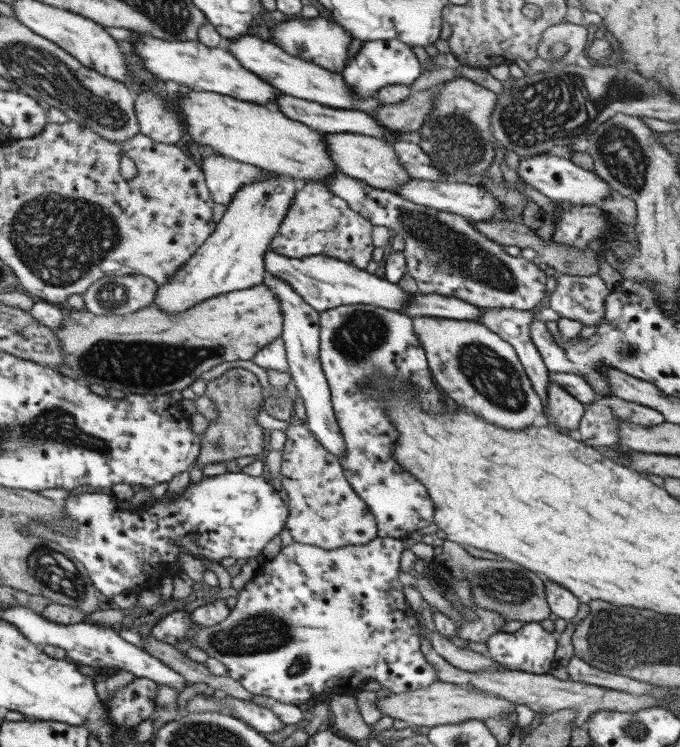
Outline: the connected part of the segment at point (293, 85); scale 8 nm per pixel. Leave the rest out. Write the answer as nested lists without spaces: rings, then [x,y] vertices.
[[[242,36],[240,40],[236,38],[232,42],[226,41],[222,47],[226,48],[230,54],[233,54],[234,58],[246,70],[253,72],[256,76],[264,80],[264,82],[271,84],[280,93],[310,102],[320,103],[332,108],[357,110],[368,114],[372,114],[376,107],[382,105],[377,100],[376,95],[371,96],[371,98],[359,98],[359,100],[353,98],[350,87],[344,82],[340,72],[332,72],[321,66],[316,66],[307,60],[292,56],[278,45],[272,42],[266,42],[266,40],[260,40],[260,37]]]

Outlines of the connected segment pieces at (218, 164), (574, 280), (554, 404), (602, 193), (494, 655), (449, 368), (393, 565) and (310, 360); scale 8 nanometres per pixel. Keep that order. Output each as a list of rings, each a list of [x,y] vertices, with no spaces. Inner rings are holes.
[[[210,155],[201,160],[200,170],[207,181],[212,200],[218,204],[230,204],[240,188],[272,174],[222,155]]]
[[[557,275],[558,284],[549,297],[552,310],[562,318],[577,320],[586,326],[600,324],[605,317],[606,299],[611,293],[600,275]]]
[[[549,382],[548,410],[544,413],[548,426],[559,426],[570,430],[571,435],[579,427],[586,406],[570,395],[558,382]]]
[[[544,152],[529,159],[522,159],[519,163],[518,175],[520,179],[530,184],[553,201],[568,201],[572,204],[600,205],[609,197],[609,184],[596,173],[590,173],[576,166],[570,158],[561,156],[560,153]]]
[[[525,623],[514,633],[498,631],[486,639],[490,659],[495,660],[503,668],[532,672],[534,674],[547,674],[556,665],[556,641],[558,637],[546,630],[541,623]]]
[[[417,316],[412,320],[432,376],[459,407],[514,432],[529,427],[543,413],[540,397],[534,391],[516,351],[485,324],[433,316]]]
[[[376,537],[368,544],[349,544],[342,548],[326,550],[310,544],[293,542],[290,546],[282,547],[280,552],[273,558],[267,560],[258,573],[249,580],[242,589],[239,590],[238,601],[235,607],[230,611],[228,618],[221,623],[211,627],[195,627],[192,622],[191,613],[183,609],[168,613],[160,619],[151,630],[154,638],[172,644],[190,644],[198,646],[200,650],[206,652],[208,657],[216,658],[224,664],[227,675],[237,680],[248,692],[254,695],[269,696],[278,702],[284,704],[295,704],[300,706],[306,703],[310,698],[320,696],[320,694],[329,694],[335,696],[352,695],[354,690],[358,691],[364,683],[369,680],[377,680],[382,688],[389,688],[394,694],[400,694],[406,691],[413,691],[430,686],[433,682],[440,681],[437,678],[434,667],[426,660],[421,650],[421,640],[418,635],[418,629],[412,625],[411,610],[404,599],[403,584],[398,579],[400,556],[404,548],[404,541],[392,537]]]
[[[271,274],[265,275],[262,284],[270,287],[277,295],[283,312],[283,329],[281,339],[285,344],[291,383],[300,392],[306,408],[307,420],[304,424],[312,435],[337,458],[344,457],[346,444],[338,420],[332,410],[331,392],[324,376],[319,359],[319,312],[302,300],[302,297],[285,280]]]

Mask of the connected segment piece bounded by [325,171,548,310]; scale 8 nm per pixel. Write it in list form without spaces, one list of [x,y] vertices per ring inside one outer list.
[[[341,171],[325,183],[373,226],[387,226],[403,236],[407,273],[416,281],[418,292],[456,297],[481,308],[529,310],[546,298],[546,273],[533,261],[508,255],[502,244],[480,234],[467,218],[414,204],[395,192],[374,188]]]

